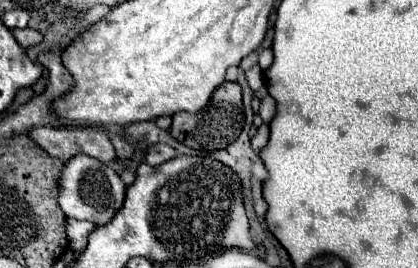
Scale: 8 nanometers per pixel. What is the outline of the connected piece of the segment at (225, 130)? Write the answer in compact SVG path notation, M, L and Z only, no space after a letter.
M223 83L221 87L215 89L215 93L211 95L211 101L205 109L201 109L197 113L185 113L185 111L175 113L169 133L177 141L181 141L193 149L217 151L217 149L225 149L227 145L231 145L243 131L243 125L245 125L245 111L243 111L241 87L237 83Z

